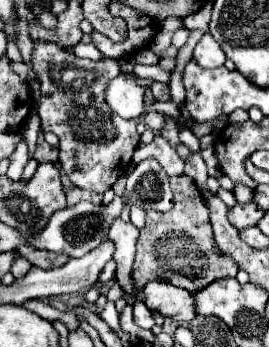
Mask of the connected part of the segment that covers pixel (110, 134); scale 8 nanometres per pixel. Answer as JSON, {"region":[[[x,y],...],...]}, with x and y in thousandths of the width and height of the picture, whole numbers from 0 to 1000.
{"region":[[[126,121],[119,190],[156,231],[156,271],[134,294],[134,317],[156,340],[156,375],[201,380],[223,398],[223,478],[290,542],[342,553],[409,548],[424,524],[468,501],[520,409],[506,375],[513,340],[446,340],[387,288],[387,259],[401,236],[446,213],[446,184],[431,173],[305,173],[253,156],[216,127]]]}

